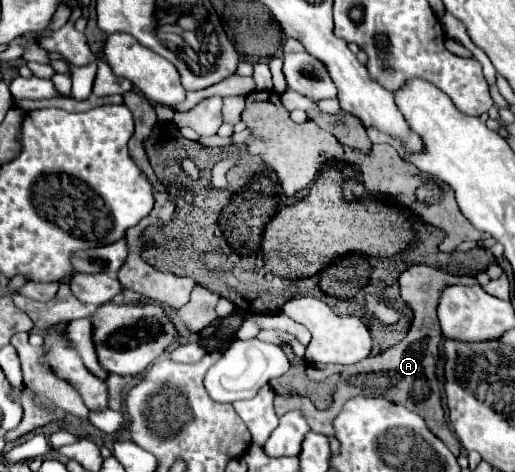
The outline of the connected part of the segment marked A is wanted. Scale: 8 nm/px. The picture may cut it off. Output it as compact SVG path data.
M424 264L412 266L400 276L400 294L408 302L408 306L414 310L414 320L412 320L408 336L398 346L388 348L382 354L368 356L362 362L356 362L350 366L338 366L336 374L340 374L340 386L334 394L334 404L324 412L308 410L308 414L318 414L318 432L320 434L334 436L332 422L348 398L358 396L358 394L384 396L390 402L402 404L408 410L424 416L432 434L436 434L452 450L454 456L460 454L460 442L446 424L446 416L444 416L444 408L442 408L442 392L440 392L438 378L436 378L436 364L442 356L442 352L440 352L442 332L440 332L438 316L436 316L436 306L438 306L442 288L452 286L452 284L468 284L470 286L470 284L478 284L478 280L472 276L452 276L444 270L424 266Z

